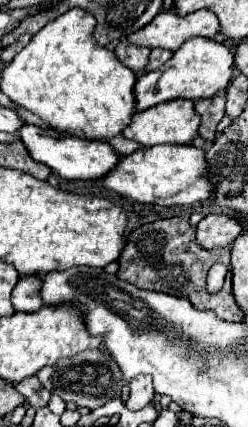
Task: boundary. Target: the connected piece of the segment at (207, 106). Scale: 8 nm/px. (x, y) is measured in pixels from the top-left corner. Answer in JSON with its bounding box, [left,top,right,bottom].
[195,94,225,144]

